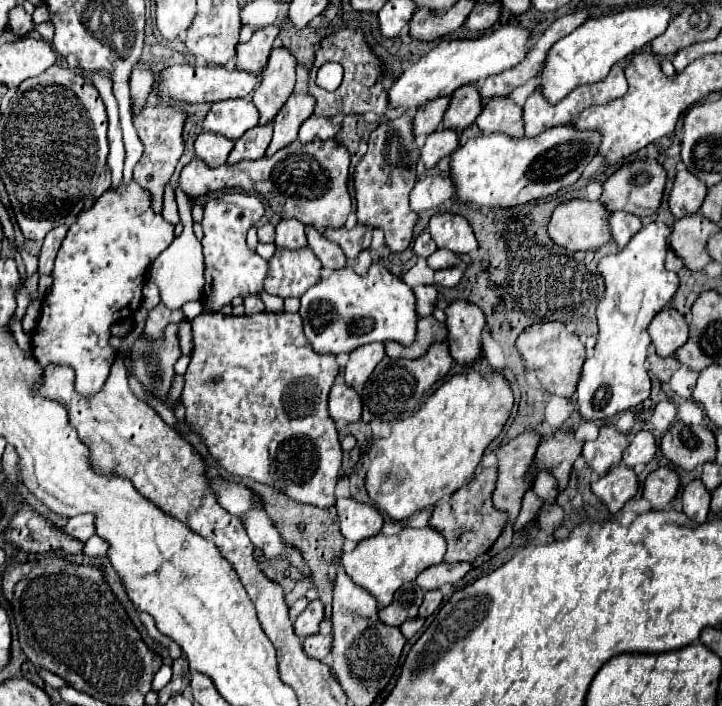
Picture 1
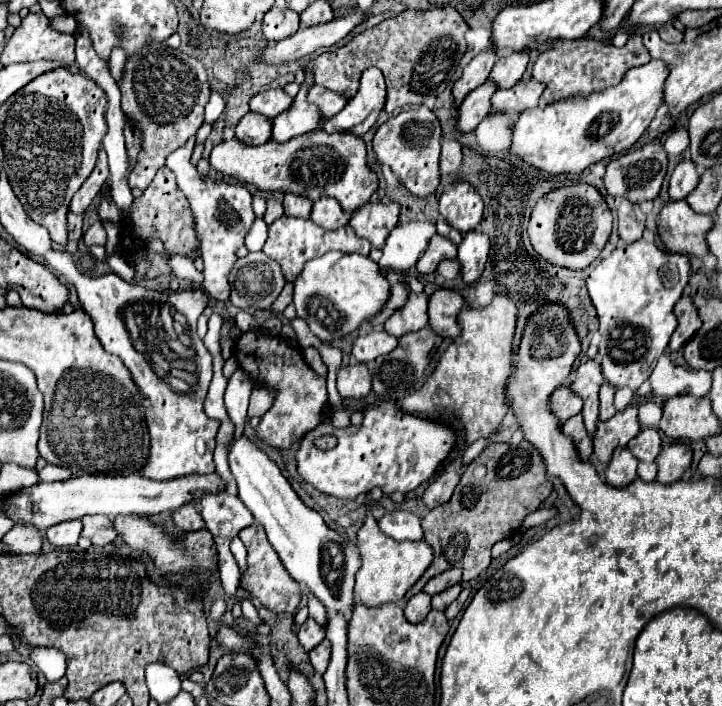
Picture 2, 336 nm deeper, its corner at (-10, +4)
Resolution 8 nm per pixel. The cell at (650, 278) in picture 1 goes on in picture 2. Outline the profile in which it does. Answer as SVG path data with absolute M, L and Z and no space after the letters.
M644 239L630 245L618 245L594 267L586 279L586 287L600 321L598 331L602 341L598 355L602 375L610 385L636 391L650 377L678 325L674 305L682 297L688 275L690 259L686 255L662 251Z

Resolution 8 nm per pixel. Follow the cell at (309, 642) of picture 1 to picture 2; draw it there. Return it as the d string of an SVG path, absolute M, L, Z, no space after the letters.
M324 639L320 645L316 645L316 649L310 651L310 663L318 673L324 673L328 663L330 663L330 641Z

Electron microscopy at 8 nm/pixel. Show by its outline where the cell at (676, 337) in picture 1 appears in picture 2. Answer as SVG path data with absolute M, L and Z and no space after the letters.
M682 295L674 307L674 313L678 317L678 327L670 339L670 349L680 351L686 341L702 327L702 321L698 317L698 309L692 305L692 299L688 295Z

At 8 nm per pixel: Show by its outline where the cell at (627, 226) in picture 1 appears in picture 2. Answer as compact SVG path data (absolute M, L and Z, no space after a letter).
M622 199L618 205L618 233L626 243L634 243L642 237L644 213L636 203Z

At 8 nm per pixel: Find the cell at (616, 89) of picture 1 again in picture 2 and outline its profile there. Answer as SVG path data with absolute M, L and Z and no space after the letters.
M634 33L624 47L614 47L612 43L604 43L594 37L584 37L576 41L556 39L548 51L538 55L532 75L536 81L546 83L546 89L542 95L544 101L554 103L570 95L588 95L592 91L602 91L612 85L618 85L628 69L640 67L650 59L652 57L646 51L640 33Z

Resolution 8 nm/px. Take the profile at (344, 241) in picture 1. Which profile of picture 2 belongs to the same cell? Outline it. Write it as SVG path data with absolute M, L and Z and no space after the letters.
M394 201L366 203L354 211L350 219L350 227L358 237L368 239L376 249L382 249L386 237L398 223L398 213L400 213L400 205Z

